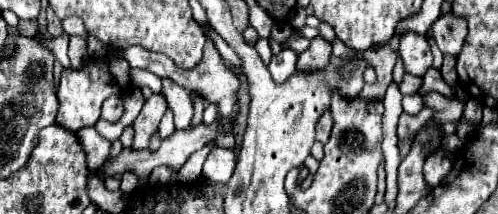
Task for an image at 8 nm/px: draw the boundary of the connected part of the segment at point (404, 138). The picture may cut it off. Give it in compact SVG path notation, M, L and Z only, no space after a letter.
M422 109L418 115L400 115L400 123L398 123L398 147L400 147L400 157L404 159L410 151L410 141L414 137L414 133L432 117L432 111Z

